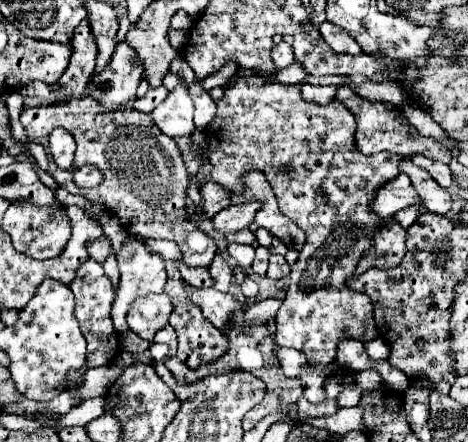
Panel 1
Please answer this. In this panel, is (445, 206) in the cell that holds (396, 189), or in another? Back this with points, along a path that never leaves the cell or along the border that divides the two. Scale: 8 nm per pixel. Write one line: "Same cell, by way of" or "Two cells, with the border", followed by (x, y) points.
Two cells, with the border (400, 173), (407, 174), (411, 179), (411, 184), (419, 193), (424, 211)

